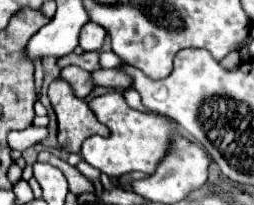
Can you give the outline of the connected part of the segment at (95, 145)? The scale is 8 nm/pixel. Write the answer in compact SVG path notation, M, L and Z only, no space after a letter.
M111 92L89 102L91 110L97 114L99 122L109 128L109 136L93 135L85 140L81 147L81 156L85 162L95 166L107 176L123 176L129 172L153 174L157 164L167 152L171 122L155 114L143 114L127 106L121 92Z

